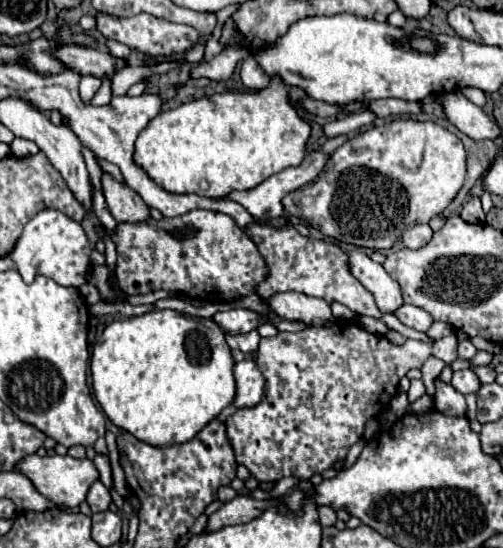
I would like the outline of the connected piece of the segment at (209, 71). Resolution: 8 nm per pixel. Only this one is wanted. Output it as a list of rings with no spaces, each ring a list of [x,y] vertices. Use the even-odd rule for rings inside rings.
[[[225,47],[219,55],[215,55],[213,59],[213,65],[211,63],[201,63],[201,65],[195,65],[191,69],[191,77],[201,77],[201,75],[207,75],[209,79],[227,79],[231,77],[235,65],[239,59],[245,59],[247,57],[247,49],[233,49],[233,47]]]

